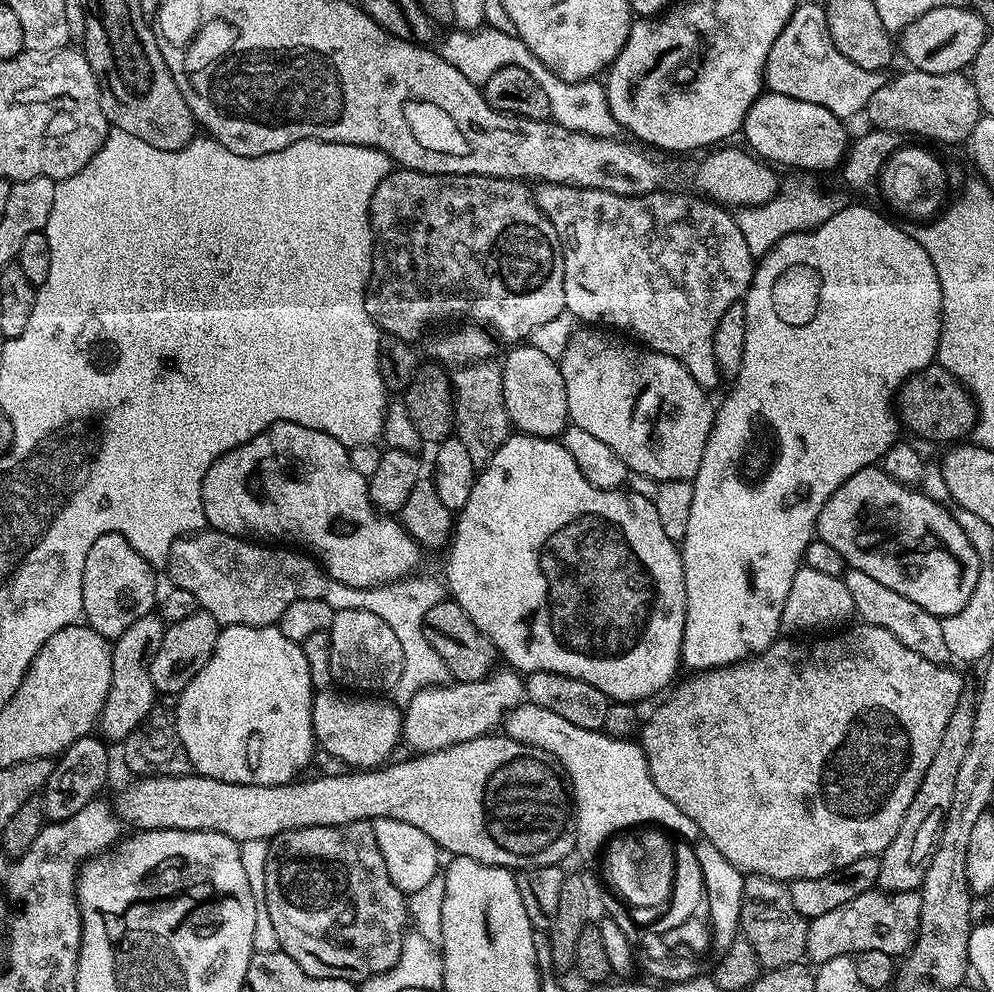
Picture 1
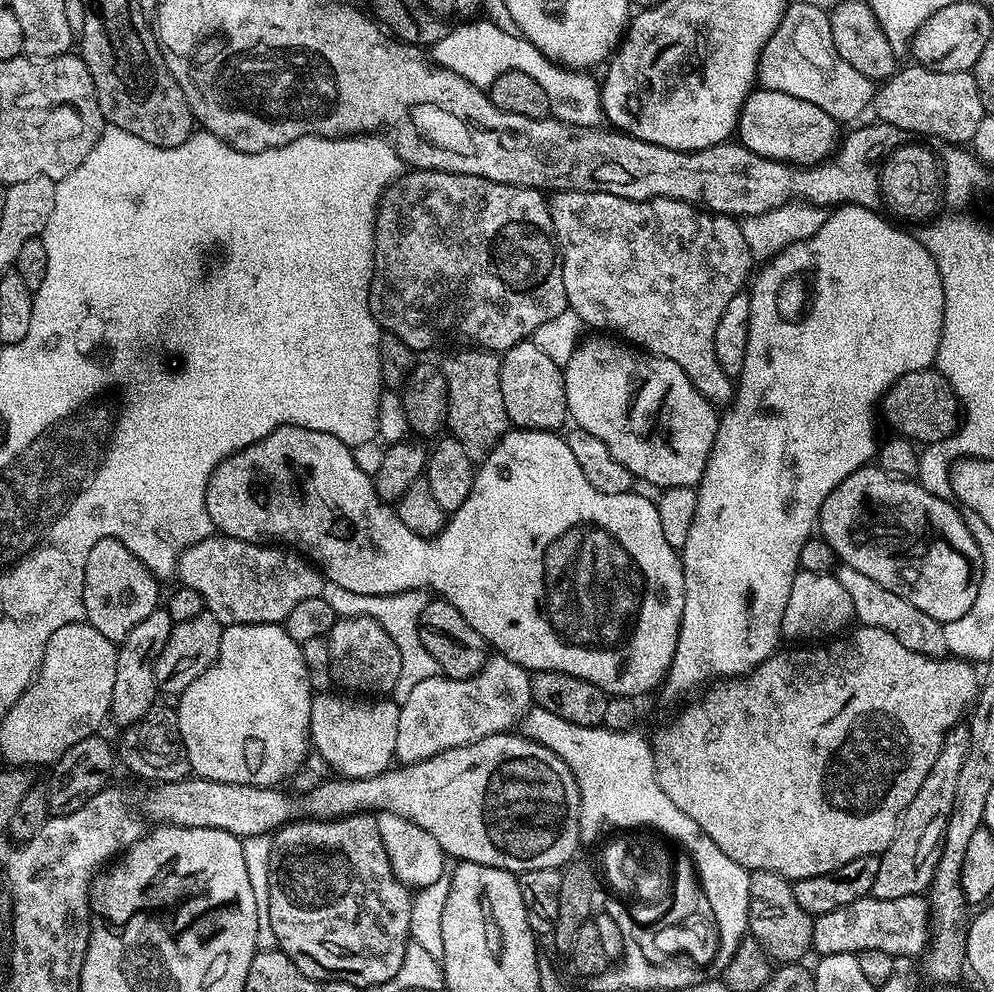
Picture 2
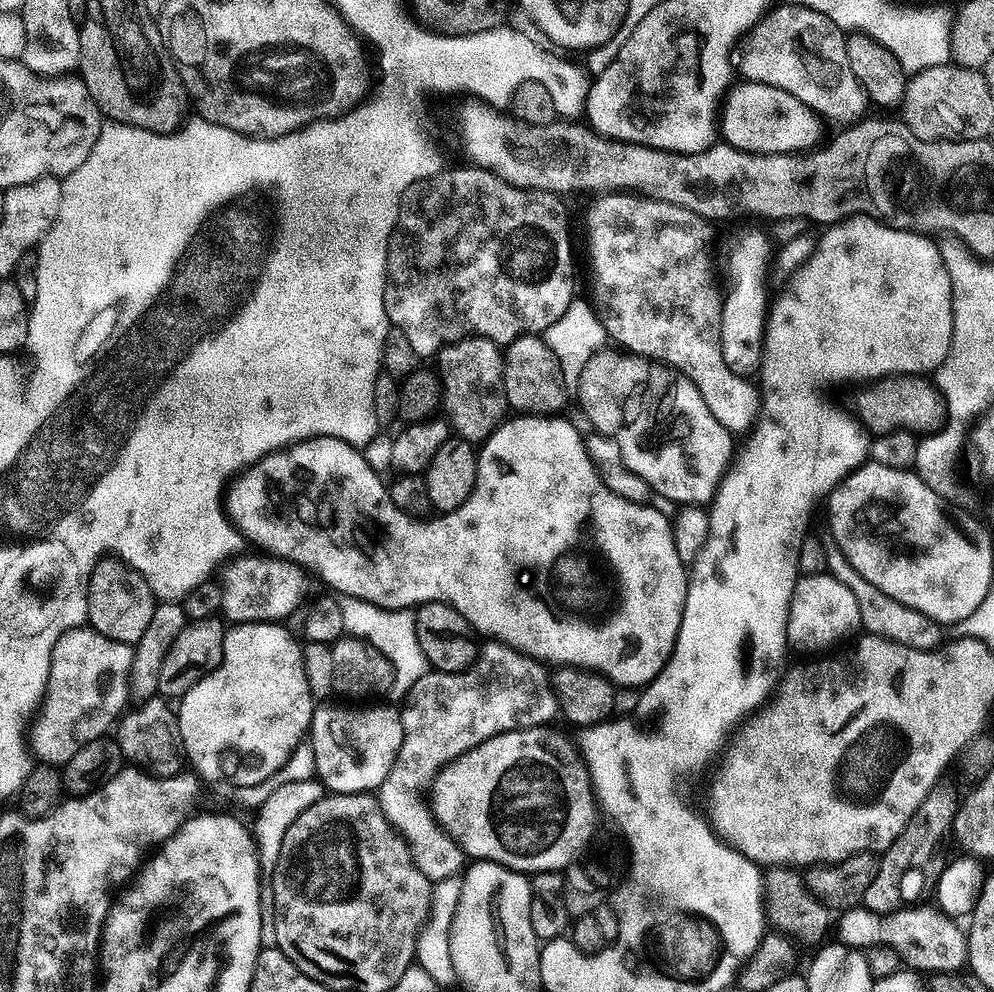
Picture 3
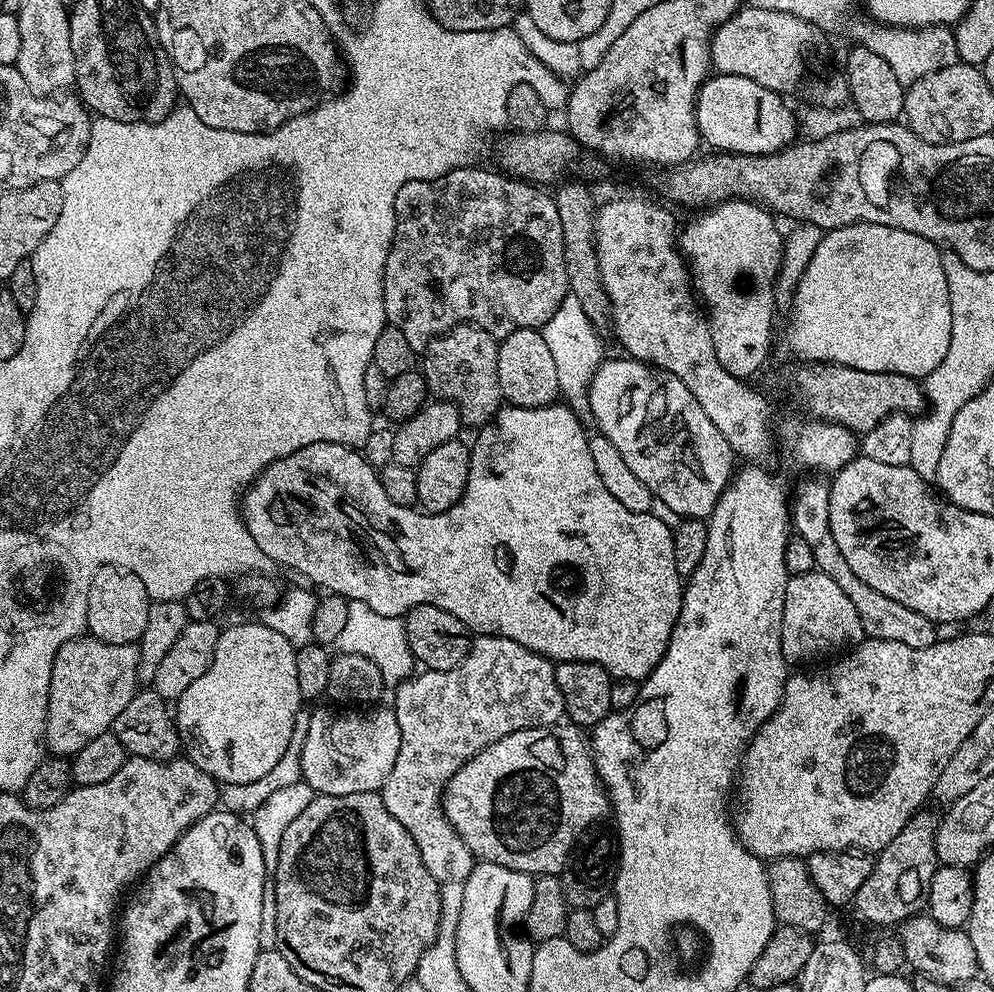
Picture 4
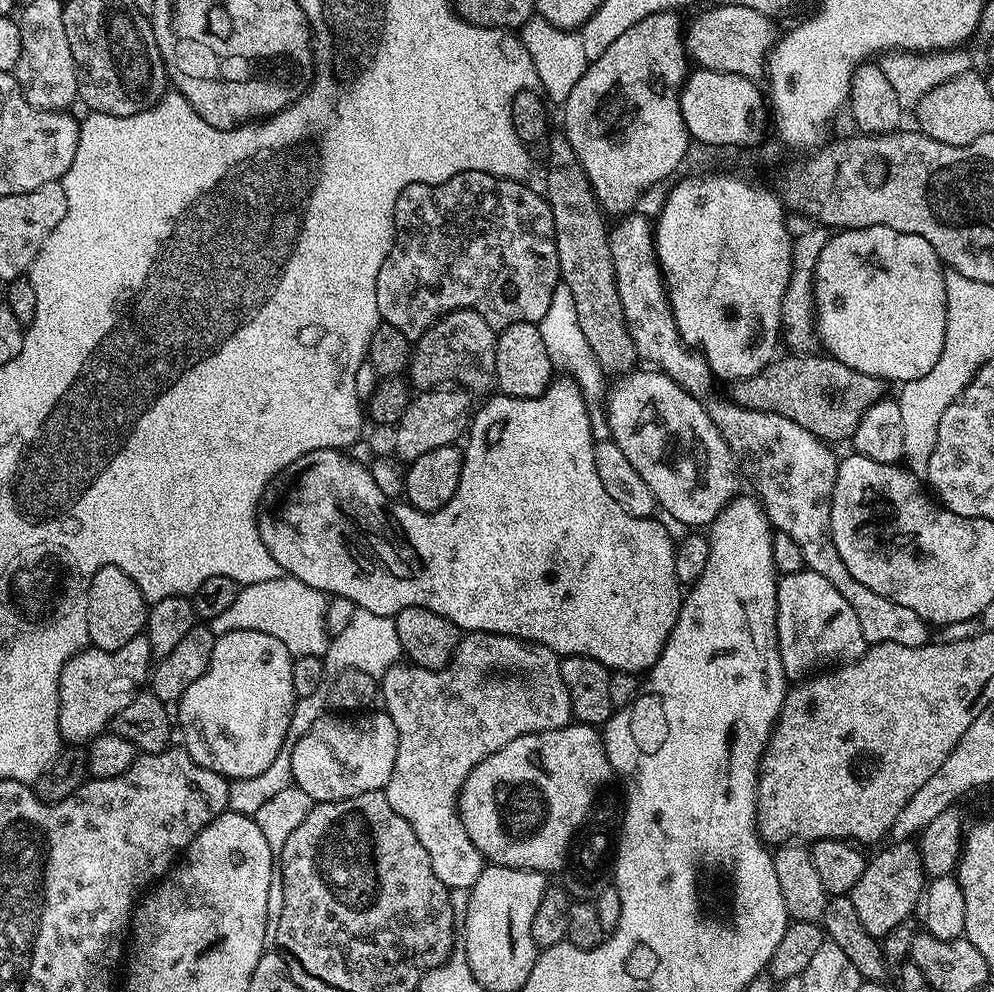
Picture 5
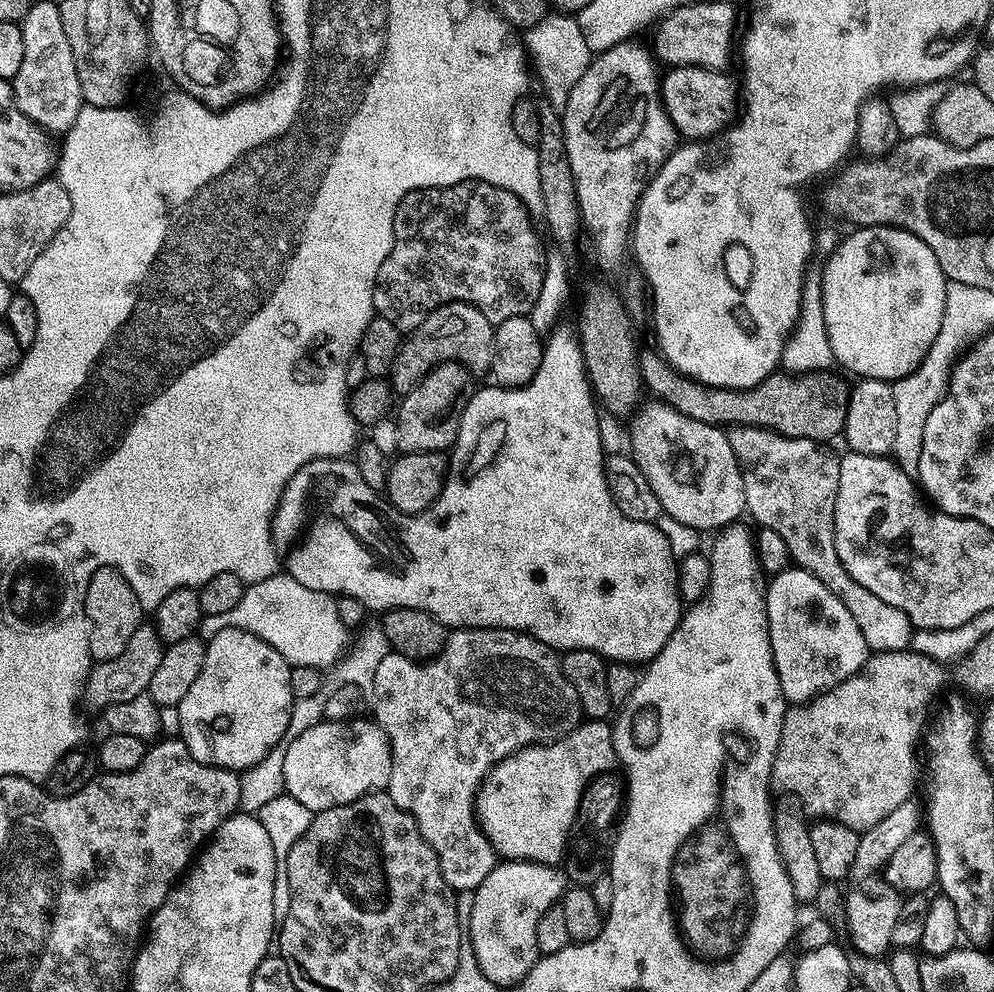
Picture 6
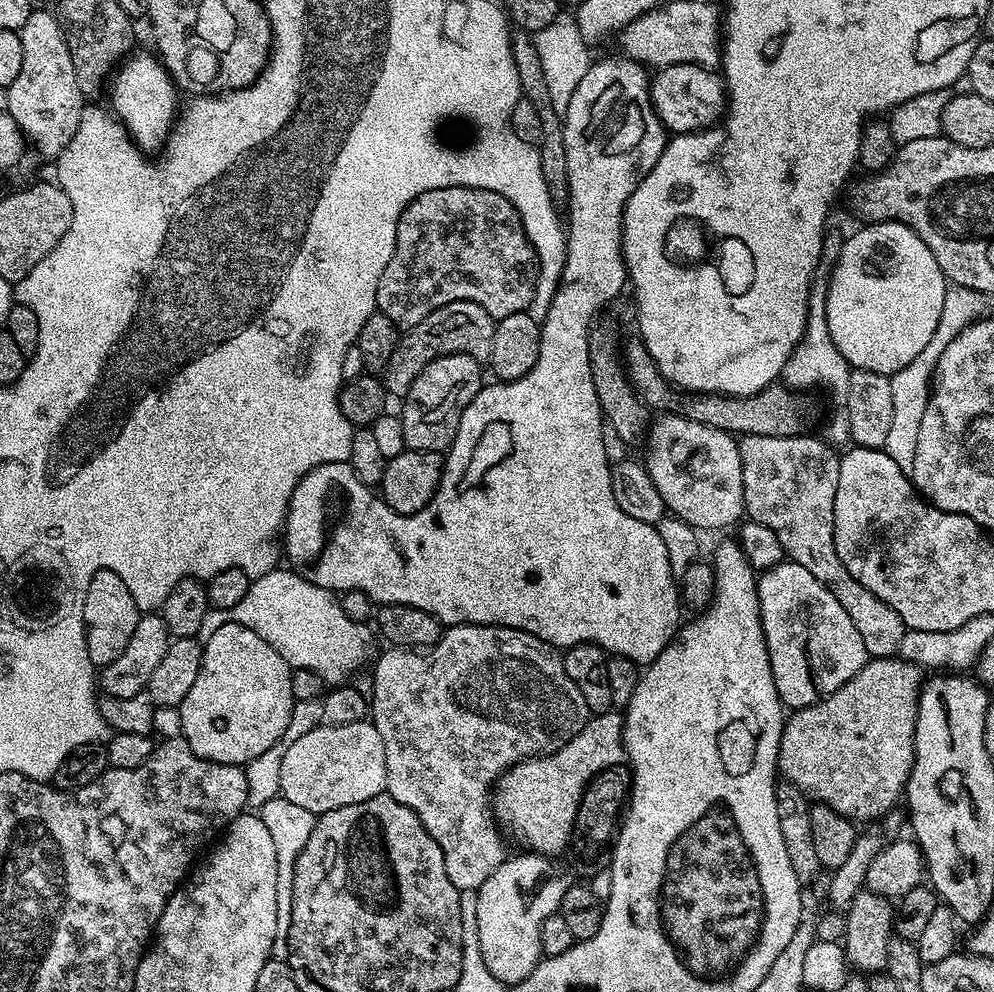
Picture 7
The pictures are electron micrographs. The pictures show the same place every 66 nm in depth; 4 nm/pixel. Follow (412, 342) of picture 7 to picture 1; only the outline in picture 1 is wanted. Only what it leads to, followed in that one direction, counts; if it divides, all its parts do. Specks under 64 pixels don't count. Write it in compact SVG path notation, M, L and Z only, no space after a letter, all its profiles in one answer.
M489 358L469 362L459 365L451 373L452 401L456 411L454 436L462 442L462 446L466 446L470 462L477 466L488 464L510 435L508 415L502 398L502 367L494 361L495 359Z

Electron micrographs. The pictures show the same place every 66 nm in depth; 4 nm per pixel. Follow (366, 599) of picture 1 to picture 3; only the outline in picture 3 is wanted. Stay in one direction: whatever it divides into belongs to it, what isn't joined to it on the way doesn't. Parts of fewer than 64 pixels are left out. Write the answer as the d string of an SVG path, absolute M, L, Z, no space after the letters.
M340 596L339 602L342 606L345 633L374 645L392 663L395 679L399 687L401 684L401 689L412 688L414 682L418 682L418 678L422 678L429 672L430 665L426 654L422 654L422 646L418 646L415 611L407 608L379 608L377 604L371 604L353 596Z

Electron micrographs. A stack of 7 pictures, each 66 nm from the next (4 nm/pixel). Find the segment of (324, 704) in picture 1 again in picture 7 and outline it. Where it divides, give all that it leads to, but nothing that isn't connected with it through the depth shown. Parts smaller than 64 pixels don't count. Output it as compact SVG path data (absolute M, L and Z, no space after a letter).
M367 719L350 722L346 726L330 726L322 723L294 742L281 764L281 797L289 799L297 806L319 814L338 810L338 806L350 806L354 802L366 802L366 798L381 795L387 789L386 782L386 746L382 734L378 734L375 724Z

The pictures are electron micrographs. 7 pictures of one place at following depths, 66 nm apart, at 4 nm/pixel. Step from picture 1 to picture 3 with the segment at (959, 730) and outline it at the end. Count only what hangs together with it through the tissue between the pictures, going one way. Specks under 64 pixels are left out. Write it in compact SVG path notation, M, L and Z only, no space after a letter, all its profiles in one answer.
M946 782L935 784L926 798L922 798L922 804L914 810L902 834L898 834L896 841L879 857L878 874L874 874L874 882L870 882L870 887L866 890L863 907L872 912L894 912L919 901L916 899L924 892L924 883L936 860L935 852L939 850L944 835L953 831L957 809L955 786Z

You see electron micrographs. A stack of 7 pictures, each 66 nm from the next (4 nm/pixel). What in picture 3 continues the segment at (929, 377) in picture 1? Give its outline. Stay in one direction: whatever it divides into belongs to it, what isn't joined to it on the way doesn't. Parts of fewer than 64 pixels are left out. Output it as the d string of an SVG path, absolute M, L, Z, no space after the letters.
M927 375L882 376L861 388L864 389L856 396L854 412L869 433L883 434L899 430L913 434L931 434L940 431L948 423L948 407L944 395Z

